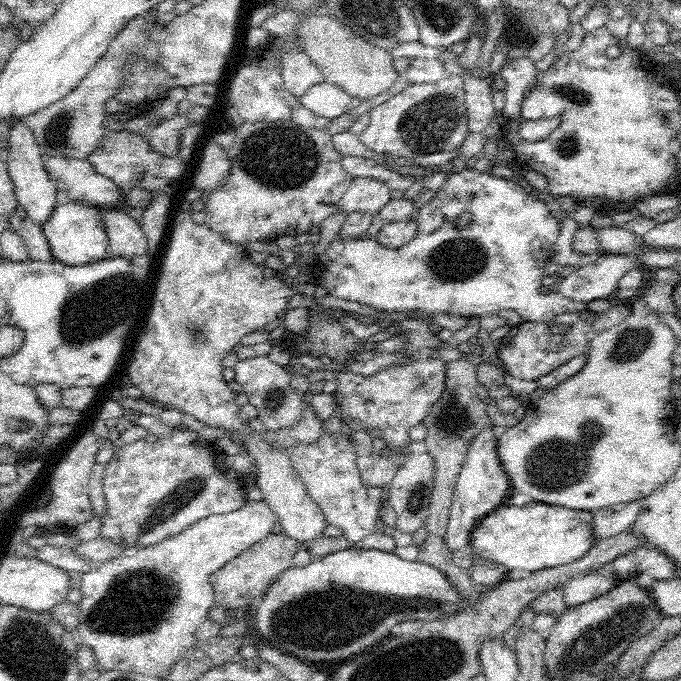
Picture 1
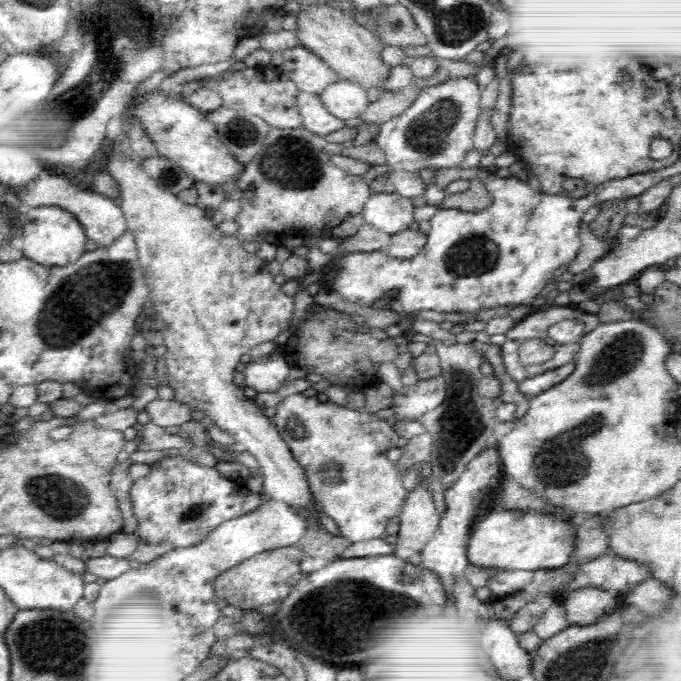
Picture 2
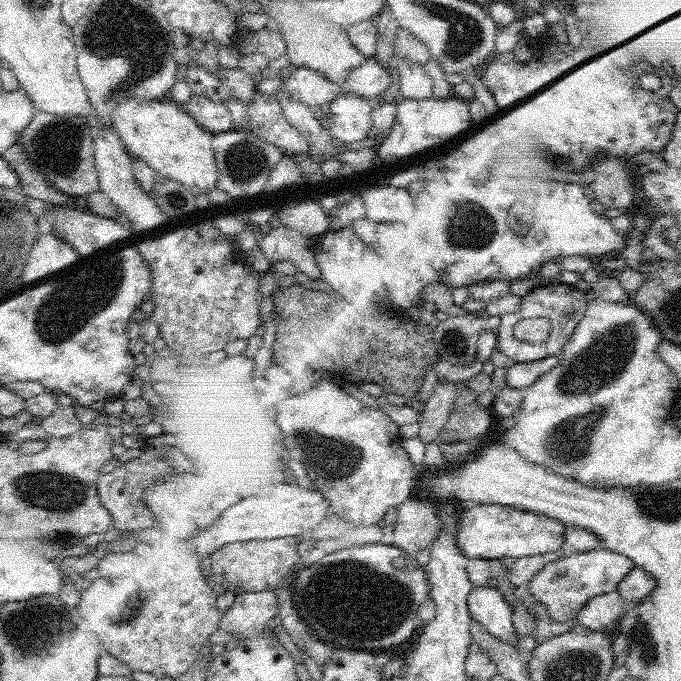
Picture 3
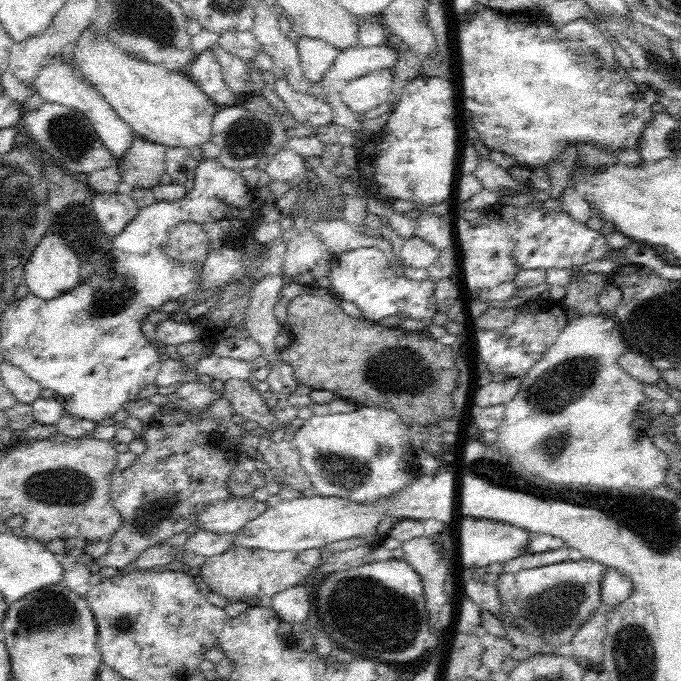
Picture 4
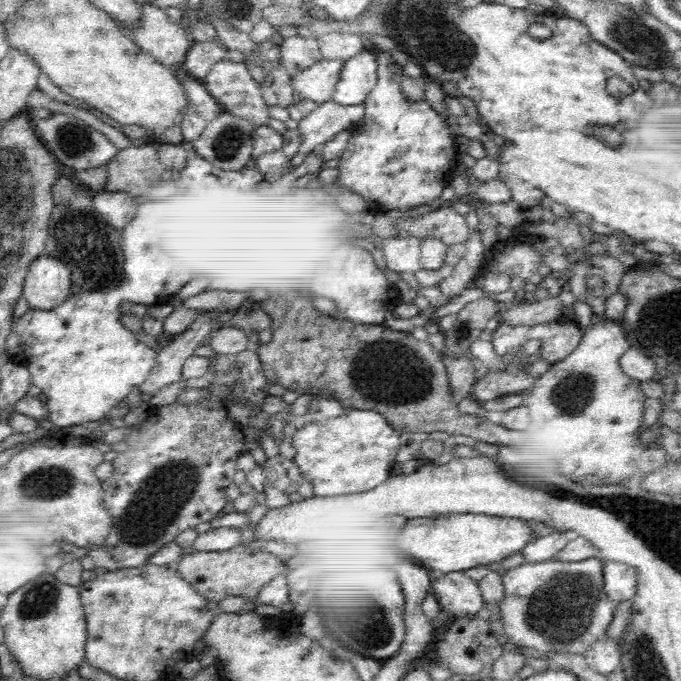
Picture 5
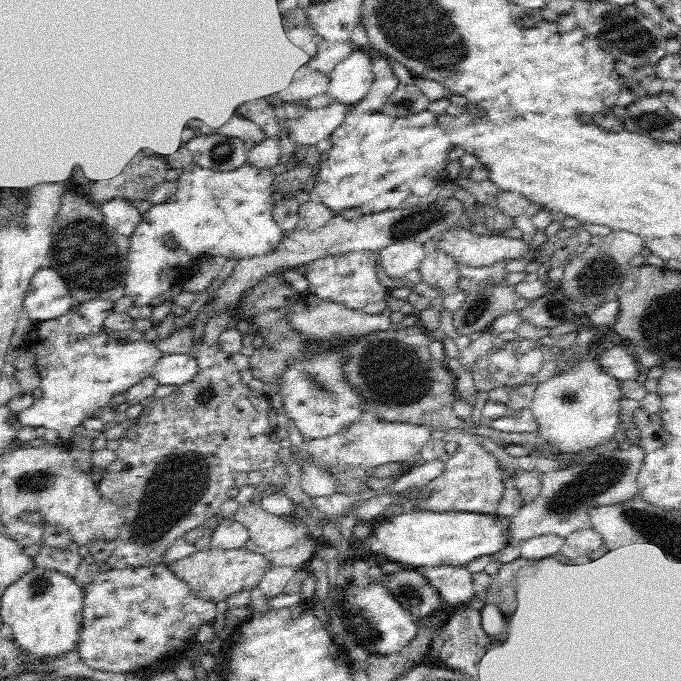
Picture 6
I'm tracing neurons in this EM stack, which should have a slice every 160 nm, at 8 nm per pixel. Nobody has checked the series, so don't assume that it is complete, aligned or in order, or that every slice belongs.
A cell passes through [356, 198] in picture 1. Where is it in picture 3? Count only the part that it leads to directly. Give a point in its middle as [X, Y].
[382, 204]

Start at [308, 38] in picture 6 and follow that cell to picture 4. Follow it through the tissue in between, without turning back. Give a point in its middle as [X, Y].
[317, 56]

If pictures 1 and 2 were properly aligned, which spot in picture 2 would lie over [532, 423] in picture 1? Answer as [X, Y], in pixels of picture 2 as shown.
[537, 425]

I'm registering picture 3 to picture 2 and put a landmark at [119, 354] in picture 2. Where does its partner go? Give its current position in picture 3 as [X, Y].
[109, 350]

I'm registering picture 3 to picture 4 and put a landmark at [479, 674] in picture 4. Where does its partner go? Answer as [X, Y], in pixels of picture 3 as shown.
[500, 665]

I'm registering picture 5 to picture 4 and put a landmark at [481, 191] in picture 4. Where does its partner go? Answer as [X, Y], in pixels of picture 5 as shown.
[497, 191]

